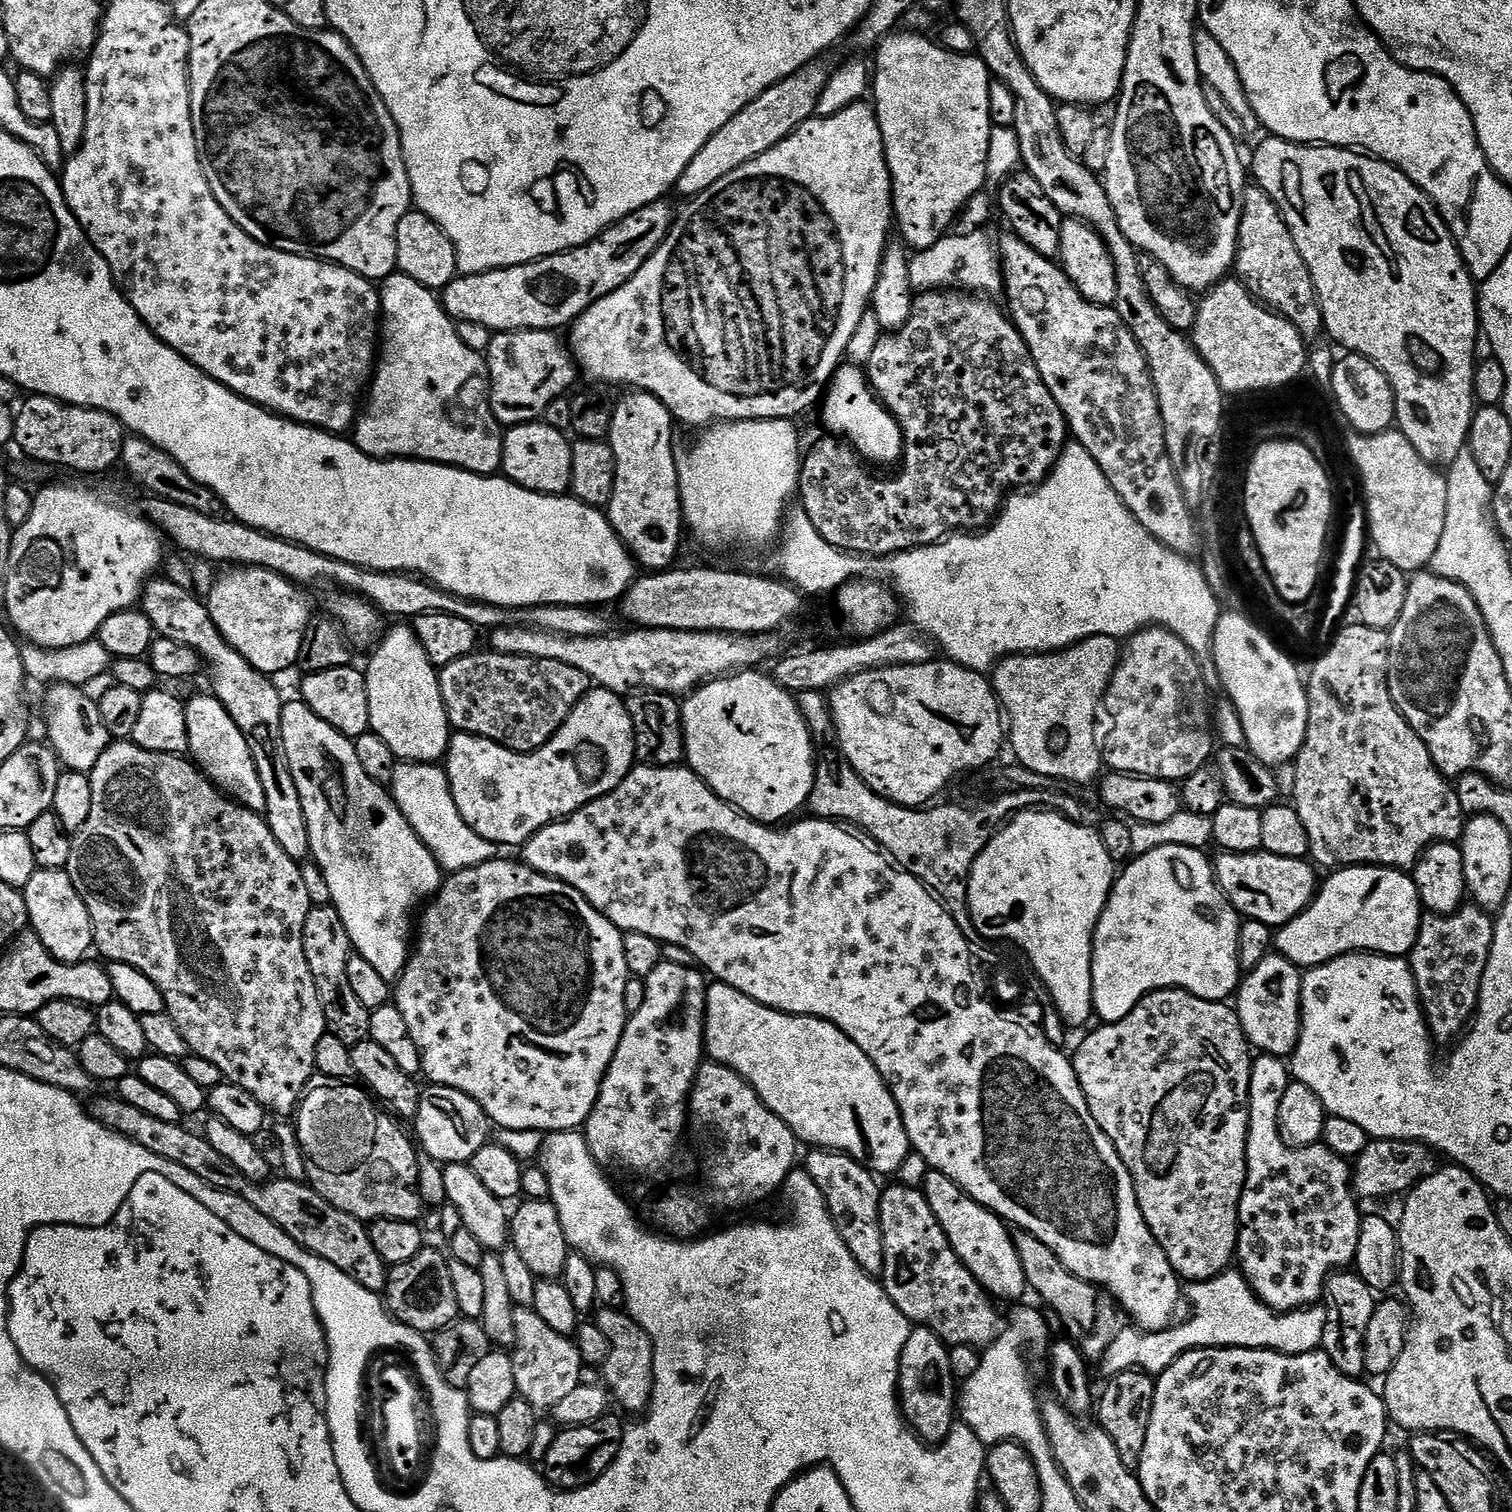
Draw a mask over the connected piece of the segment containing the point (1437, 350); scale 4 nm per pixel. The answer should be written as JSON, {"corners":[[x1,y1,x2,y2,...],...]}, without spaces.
{"corners":[[1265,138,1261,144,1255,145,1252,160,1250,156,1250,172,1255,183,1278,206,1280,217,1286,222,1302,258,1312,275,1316,287,1316,299,1320,312,1324,315,1324,332,1332,335,1348,354,1364,356,1374,362,1386,374,1396,399,1396,424,1399,432,1410,440,1410,446,1417,451,1428,464,1447,466,1458,458,1458,454,1466,447,1468,431,1472,425,1474,411,1474,374,1478,357,1476,357,1476,336,1481,335,1480,313,1478,311,1478,288,1468,272,1464,260,1460,257,1460,247,1456,244,1452,232,1445,224,1432,199,1425,194,1406,174,1402,174,1384,160,1377,160,1367,154,1346,148,1331,146,1305,146,1292,144,1288,140]]}

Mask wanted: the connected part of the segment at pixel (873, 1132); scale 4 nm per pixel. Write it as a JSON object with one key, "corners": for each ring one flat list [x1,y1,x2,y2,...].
{"corners":[[712,982,707,985,707,990,708,1014,704,1017,704,1050,709,1061,722,1066,730,1066,730,1070,734,1070,739,1076,746,1078,746,1082,750,1082,750,1086,760,1095,765,1106,774,1114,778,1114,778,1118,782,1118,782,1122,786,1122,786,1126,790,1126,790,1130,796,1135,797,1141,801,1145,812,1144,808,1146,816,1150,844,1152,847,1156,854,1157,859,1164,864,1165,869,1172,880,1178,890,1175,891,1172,892,1175,899,1173,906,1158,910,1155,910,1145,906,1126,902,1122,902,1114,894,1102,888,1084,882,1078,882,1074,878,1074,874,1062,870,1062,870,1058,866,1058,866,1054,862,1054,862,1050,858,1050,858,1046,845,1032,838,1030,838,1026,813,1016,792,1016,788,1012,779,1012,777,1008,768,1008,762,1002,734,990,734,986,729,984]]}

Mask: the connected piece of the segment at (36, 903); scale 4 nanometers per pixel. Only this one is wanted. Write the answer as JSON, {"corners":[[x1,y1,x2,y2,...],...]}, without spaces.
{"corners":[[59,868,39,869,22,891,31,931,38,934,42,946,46,946,48,953,63,964,81,963,87,957,84,955,94,948,92,919,90,910,86,910,86,902,82,902,78,890,74,890,74,882,67,871]]}

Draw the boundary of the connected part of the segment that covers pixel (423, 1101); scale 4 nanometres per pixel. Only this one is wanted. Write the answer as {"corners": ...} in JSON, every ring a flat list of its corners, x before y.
{"corners":[[425,1087,420,1097,420,1109,414,1127,417,1136,415,1139,422,1151,443,1165,468,1164,474,1158,474,1154,478,1154,478,1150,482,1150,482,1146,490,1140,490,1121,482,1106,478,1106,474,1098,453,1088]]}

